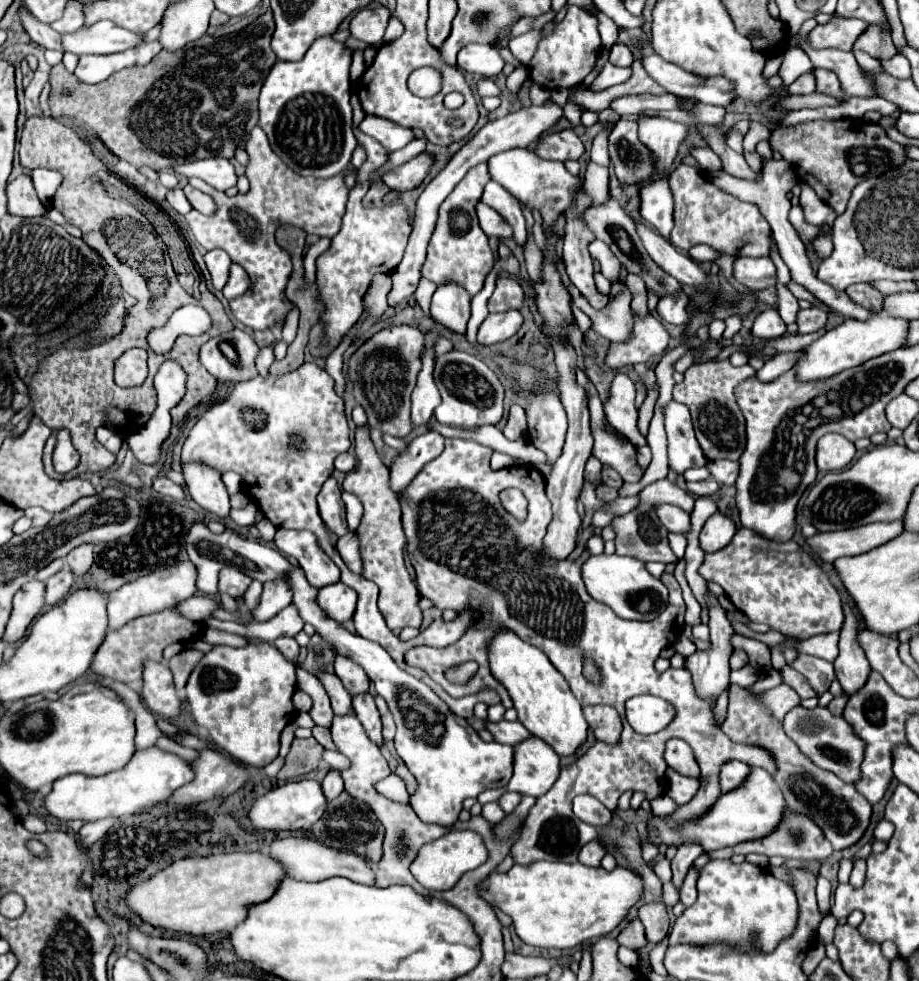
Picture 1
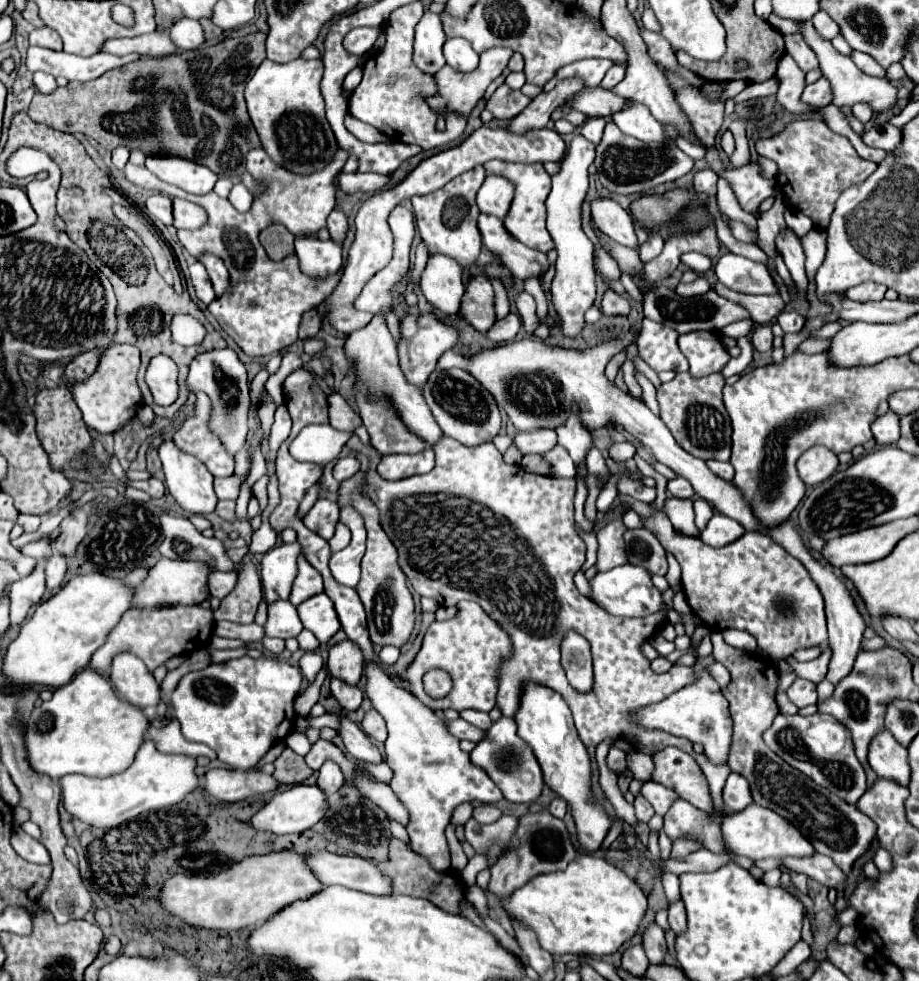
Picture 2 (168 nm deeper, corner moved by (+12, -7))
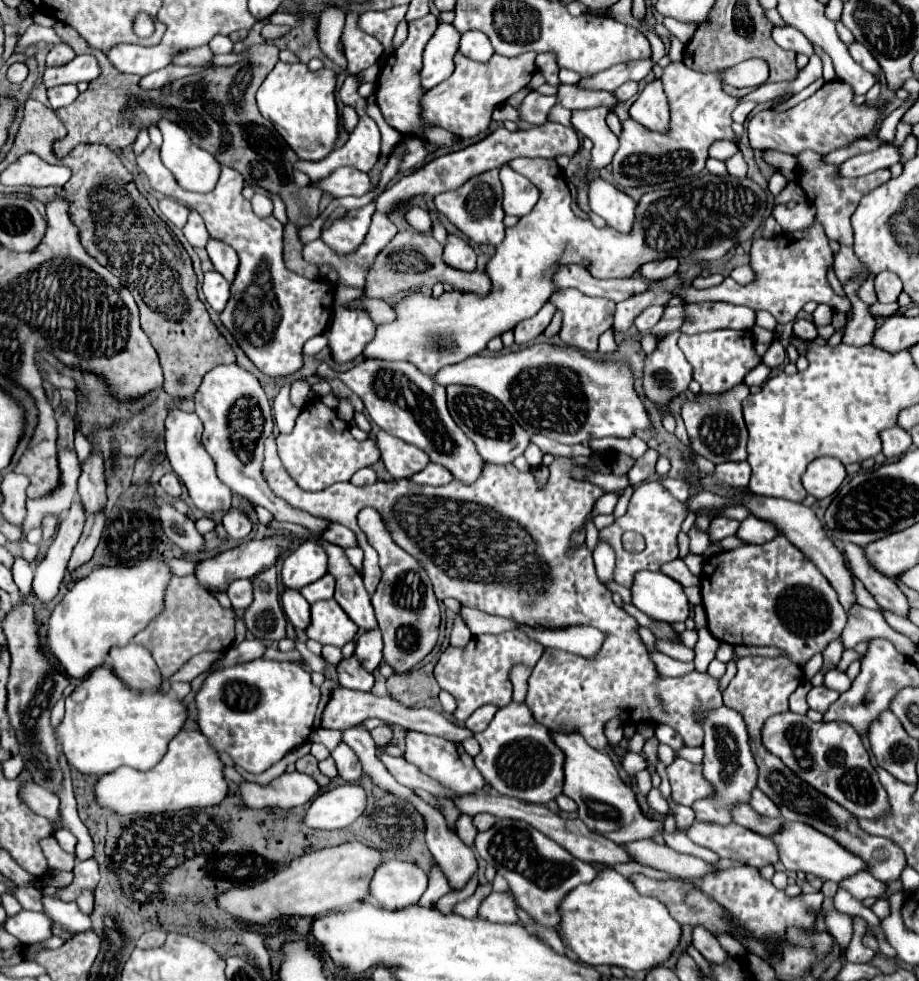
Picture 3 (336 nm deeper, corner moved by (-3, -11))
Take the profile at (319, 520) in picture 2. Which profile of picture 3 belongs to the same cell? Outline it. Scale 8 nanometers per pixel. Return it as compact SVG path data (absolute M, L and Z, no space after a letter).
M332 523L330 527L328 527L328 531L324 531L324 535L322 535L328 543L332 543L332 545L338 545L338 547L342 547L342 549L348 549L348 547L356 547L358 543L356 543L356 535L348 529L348 527L344 527L344 525L340 525L340 523Z

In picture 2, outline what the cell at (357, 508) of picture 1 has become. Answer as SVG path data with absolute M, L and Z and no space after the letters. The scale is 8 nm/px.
M339 521L339 523L337 523L337 527L335 527L335 537L329 541L331 551L339 551L339 549L347 547L349 539L351 539L351 531L349 531L349 529Z

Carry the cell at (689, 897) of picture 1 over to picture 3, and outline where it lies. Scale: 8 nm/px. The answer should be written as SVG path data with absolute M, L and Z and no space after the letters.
M694 927L694 941L692 943L708 963L720 965L720 963L728 961L728 953L720 947L718 939L714 935L710 935L710 931L706 931L704 927Z

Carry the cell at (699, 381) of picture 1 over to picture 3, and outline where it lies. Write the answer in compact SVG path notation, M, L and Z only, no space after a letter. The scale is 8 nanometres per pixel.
M744 383L720 395L696 395L696 401L686 399L682 407L682 419L690 437L690 447L694 453L710 459L714 465L724 461L746 461L746 425L742 419L742 401L748 397L748 387Z

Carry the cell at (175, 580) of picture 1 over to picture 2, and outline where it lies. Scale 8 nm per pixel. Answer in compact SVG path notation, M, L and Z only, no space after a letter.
M161 559L155 567L149 569L149 575L145 577L145 581L135 589L131 607L153 609L153 607L163 607L163 605L199 605L209 595L207 573L209 569L197 561Z

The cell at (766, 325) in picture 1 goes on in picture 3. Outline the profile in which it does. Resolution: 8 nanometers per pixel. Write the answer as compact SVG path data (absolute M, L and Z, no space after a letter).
M774 341L770 345L770 349L766 351L766 355L762 357L762 363L768 365L770 369L774 369L774 367L780 367L784 361L786 361L786 351L784 351L780 341Z

